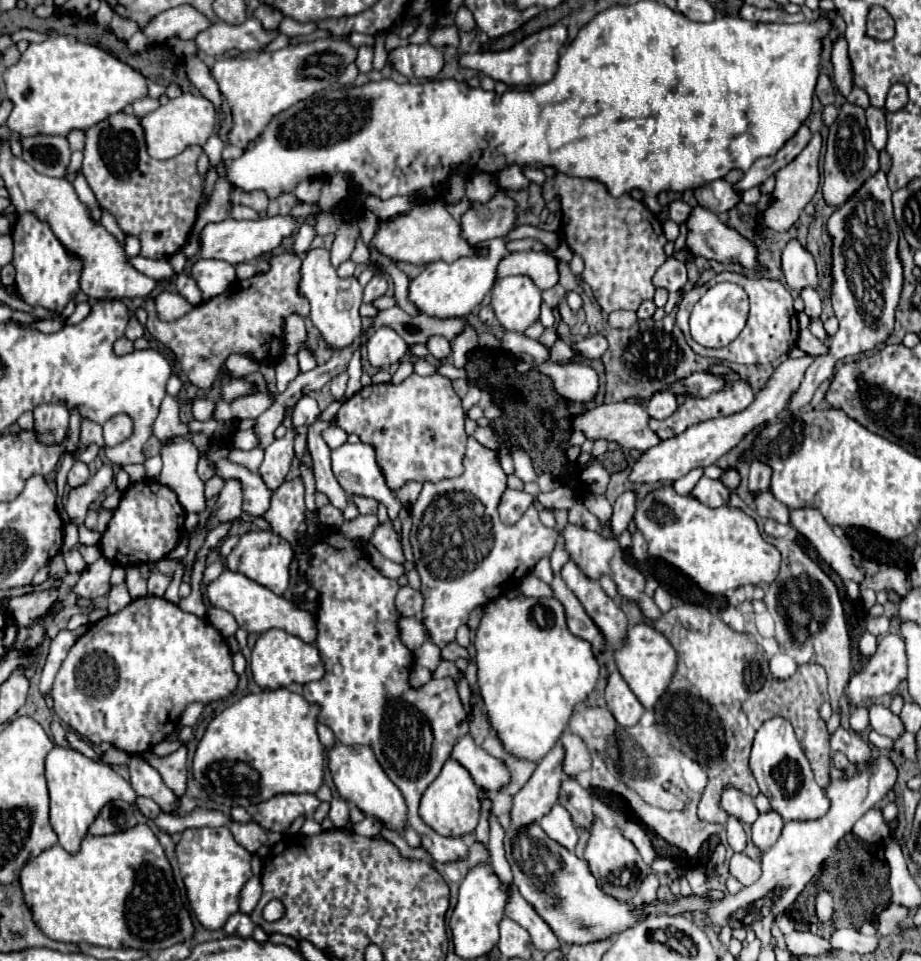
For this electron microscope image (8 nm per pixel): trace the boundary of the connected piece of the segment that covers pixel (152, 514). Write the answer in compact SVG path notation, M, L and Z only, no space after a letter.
M155 481L133 483L121 497L119 507L113 513L113 519L103 533L99 547L101 553L121 567L141 565L145 561L159 561L175 549L181 539L183 529L183 507L177 501L175 491L163 487Z

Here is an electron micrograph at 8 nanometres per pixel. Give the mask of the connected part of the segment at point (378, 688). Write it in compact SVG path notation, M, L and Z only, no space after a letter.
M291 479L279 485L271 493L271 505L263 519L269 523L271 531L283 539L287 539L295 553L307 549L309 567L305 571L305 581L311 583L313 589L319 591L317 599L317 641L315 647L325 665L325 677L321 681L313 681L303 685L303 697L309 703L321 705L319 721L333 729L335 737L343 745L369 745L381 763L387 777L399 787L407 803L407 823L421 835L423 849L431 853L437 863L451 863L469 855L469 847L459 837L441 837L431 827L423 823L417 815L421 795L435 781L443 763L451 757L451 749L455 743L467 735L467 713L451 679L433 679L421 689L413 689L409 685L409 671L413 667L413 653L399 639L399 613L395 609L395 595L401 589L395 579L383 577L367 559L367 555L357 547L357 541L343 537L339 531L329 531L323 539L319 535L313 543L307 537L307 519L305 519L305 501L303 501L303 479Z

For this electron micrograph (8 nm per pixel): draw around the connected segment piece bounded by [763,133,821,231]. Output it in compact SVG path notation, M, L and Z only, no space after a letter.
M815 133L811 137L811 141L807 143L807 147L783 169L779 169L779 173L775 173L775 189L771 193L771 201L763 213L763 225L775 231L787 231L801 215L803 207L811 201L811 197L815 195L817 187L819 187L819 153L821 153L821 135Z

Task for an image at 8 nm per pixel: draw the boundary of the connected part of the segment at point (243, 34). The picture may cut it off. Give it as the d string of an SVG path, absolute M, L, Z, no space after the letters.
M255 17L247 19L243 25L227 25L223 21L213 23L211 29L205 29L195 37L197 49L207 55L221 57L231 49L239 51L257 51L263 45L271 43L277 37L277 31L265 31Z

